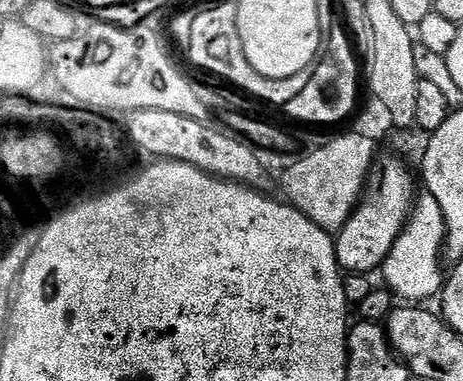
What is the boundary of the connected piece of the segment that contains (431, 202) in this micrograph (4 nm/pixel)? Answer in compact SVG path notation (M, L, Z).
M422 192L422 197L416 198L405 222L401 234L397 236L395 247L387 255L385 264L381 266L380 276L385 276L384 284L394 298L405 303L425 303L428 297L436 298L443 288L443 250L445 247L445 216L435 203L435 199L428 193Z

